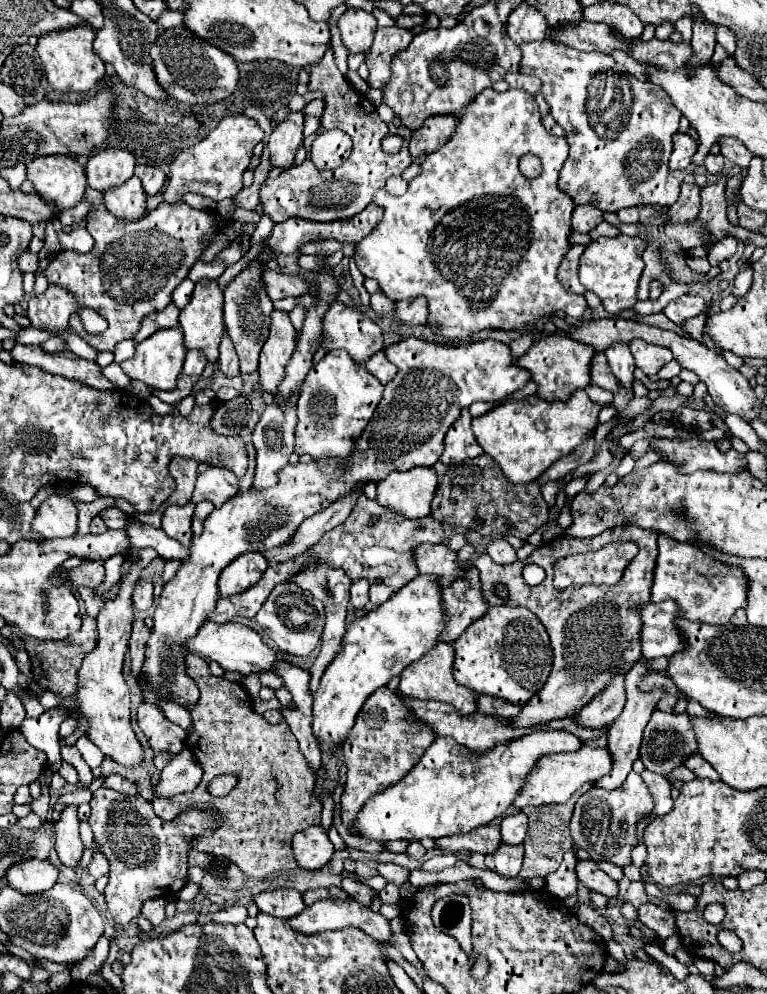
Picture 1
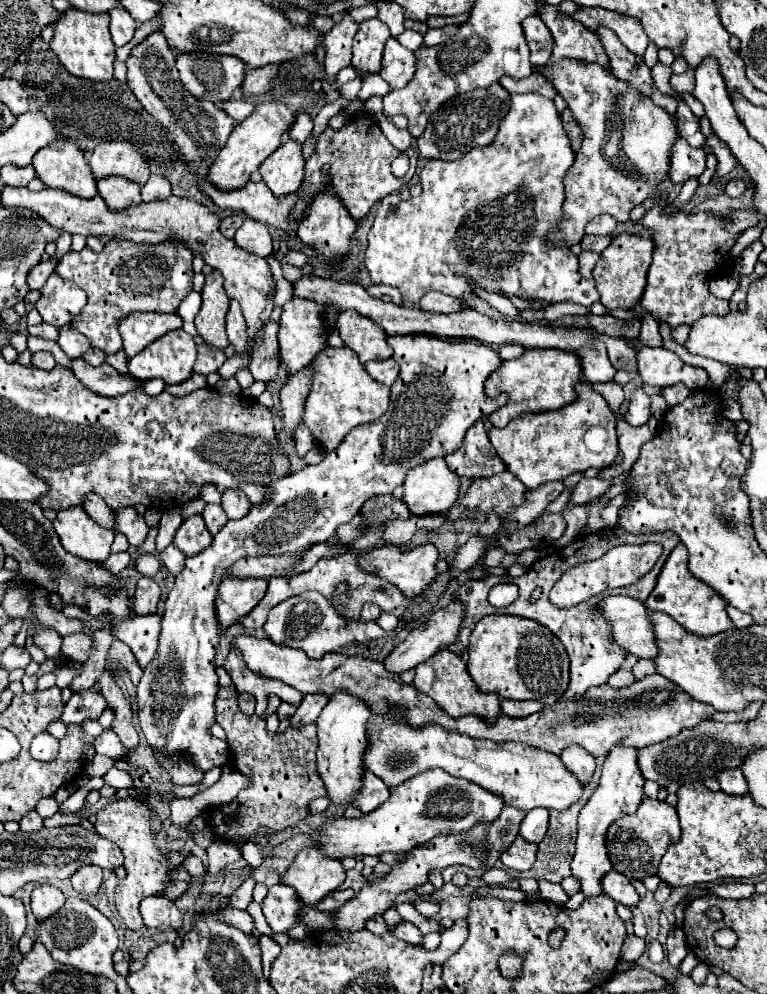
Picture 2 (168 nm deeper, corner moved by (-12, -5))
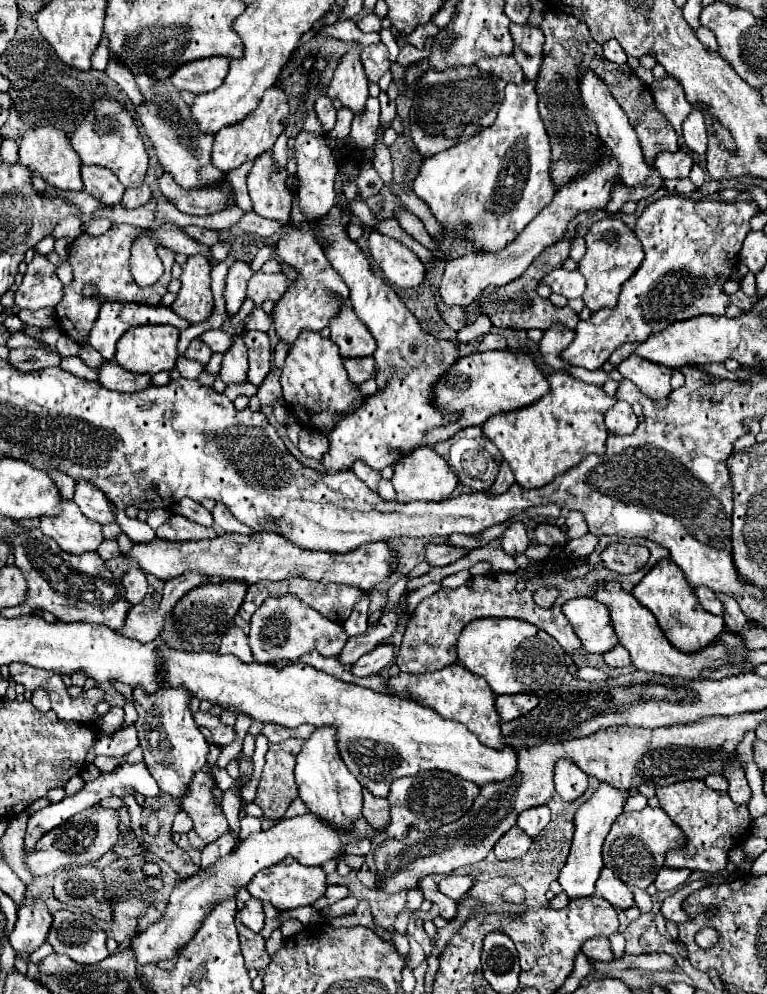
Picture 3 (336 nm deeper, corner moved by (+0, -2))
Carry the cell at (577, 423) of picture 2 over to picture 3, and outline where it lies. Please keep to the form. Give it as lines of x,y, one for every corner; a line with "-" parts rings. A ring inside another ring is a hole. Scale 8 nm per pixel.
564,372
550,374
548,380
552,390
538,402
496,414
482,426
484,436
494,442
512,468
516,482
524,488
546,486
556,474
578,466
588,454
602,454
606,450
608,428
604,426
604,412
614,406
616,398
606,396
602,386
586,384

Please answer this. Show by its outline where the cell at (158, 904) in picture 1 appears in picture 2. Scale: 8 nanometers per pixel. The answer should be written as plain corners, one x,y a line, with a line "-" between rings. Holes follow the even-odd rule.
228,906
217,913
218,918
228,925
232,925
247,934
251,934
254,928
254,921
247,911
238,910

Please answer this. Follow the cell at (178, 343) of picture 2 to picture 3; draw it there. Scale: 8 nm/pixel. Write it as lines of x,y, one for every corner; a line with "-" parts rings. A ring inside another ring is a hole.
168,324
128,330
116,348
116,362
134,374
158,374
174,368
178,358
178,330

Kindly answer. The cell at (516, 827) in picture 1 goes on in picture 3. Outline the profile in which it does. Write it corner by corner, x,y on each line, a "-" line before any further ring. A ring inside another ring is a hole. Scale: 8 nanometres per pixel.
534,806
530,810
524,810
520,816
518,816
518,828
522,828
530,838
538,836
538,832
550,822
550,810
548,806

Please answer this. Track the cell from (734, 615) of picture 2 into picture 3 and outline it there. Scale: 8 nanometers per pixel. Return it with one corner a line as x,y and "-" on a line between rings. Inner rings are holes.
700,586
700,588
694,588
694,592
704,610
708,610
710,614
716,614
716,616
724,616
724,604
716,598
716,594
712,590
708,590
706,586

